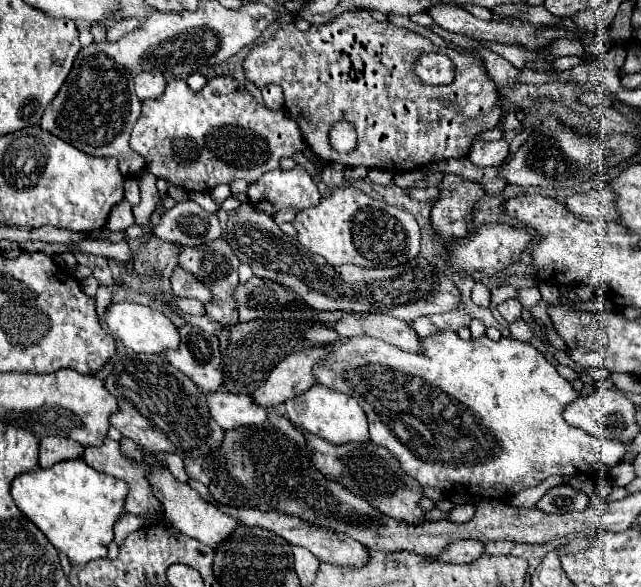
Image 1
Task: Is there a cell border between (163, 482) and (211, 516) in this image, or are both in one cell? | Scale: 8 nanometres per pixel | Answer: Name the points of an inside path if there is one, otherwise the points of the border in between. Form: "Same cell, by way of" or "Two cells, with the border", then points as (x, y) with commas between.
Same cell, by way of (208, 517)

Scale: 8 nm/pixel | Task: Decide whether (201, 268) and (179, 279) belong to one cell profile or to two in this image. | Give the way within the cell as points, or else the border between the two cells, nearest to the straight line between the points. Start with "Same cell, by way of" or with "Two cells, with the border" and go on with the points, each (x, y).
Two cells, with the border (178, 264), (185, 271), (194, 275), (194, 278), (197, 278), (205, 287), (209, 288), (212, 302), (205, 304)

